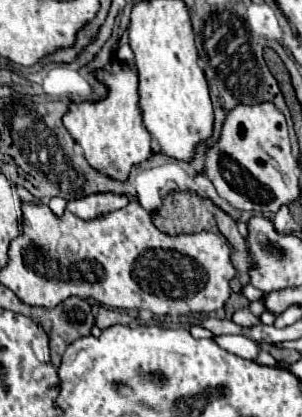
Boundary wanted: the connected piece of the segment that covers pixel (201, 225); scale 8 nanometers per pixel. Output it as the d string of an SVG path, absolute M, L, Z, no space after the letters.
M176 191L176 193L170 193L162 207L152 215L152 221L154 225L166 233L166 235L182 235L182 233L200 233L200 231L214 231L218 235L222 235L228 245L232 247L232 263L238 271L238 275L232 279L230 287L232 291L236 293L242 293L242 287L250 283L248 279L248 267L252 267L252 257L248 255L248 247L246 247L246 239L240 235L238 231L238 223L226 215L224 211L220 211L210 199L200 199L200 197L194 197L192 191Z

